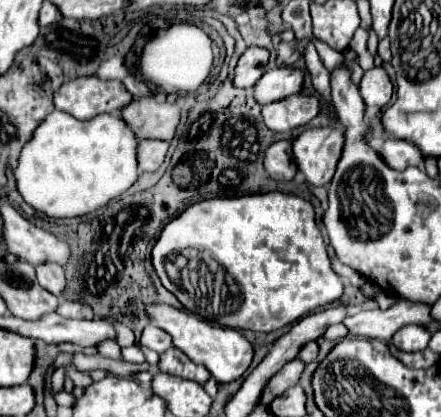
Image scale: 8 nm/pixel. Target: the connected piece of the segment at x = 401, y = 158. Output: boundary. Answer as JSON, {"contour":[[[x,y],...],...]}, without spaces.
{"contour":[[[396,137],[386,139],[386,143],[380,147],[380,155],[386,159],[386,163],[390,163],[390,167],[398,171],[406,169],[408,165],[422,165],[424,161],[422,151],[412,141]]]}

